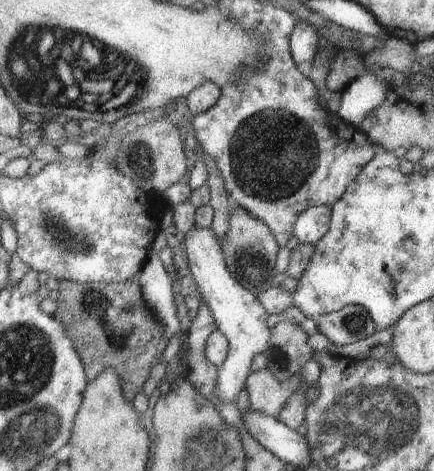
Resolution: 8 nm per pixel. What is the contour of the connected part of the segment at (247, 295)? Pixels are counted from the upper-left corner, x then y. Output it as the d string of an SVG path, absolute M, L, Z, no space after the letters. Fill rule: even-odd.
M194 226L184 234L184 247L188 253L190 270L202 291L203 302L211 308L219 330L230 341L229 355L218 372L218 398L236 402L243 385L246 385L253 373L254 359L259 354L267 353L271 347L272 329L267 325L269 314L258 296L234 278L227 267L222 243L211 229Z

